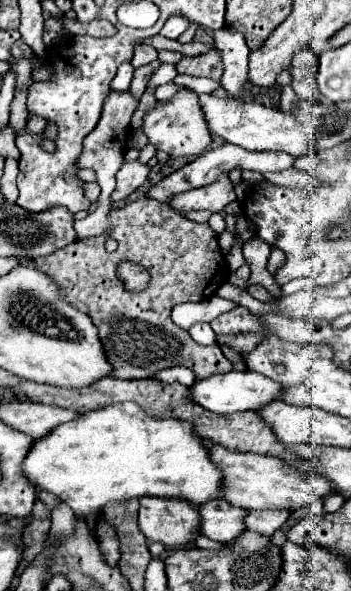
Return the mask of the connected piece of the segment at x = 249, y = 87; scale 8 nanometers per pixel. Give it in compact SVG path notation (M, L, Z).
M218 29L214 31L216 49L222 51L222 63L224 63L224 77L222 83L226 91L232 95L252 95L254 85L248 81L248 45L244 43L244 35L230 31L230 29Z

